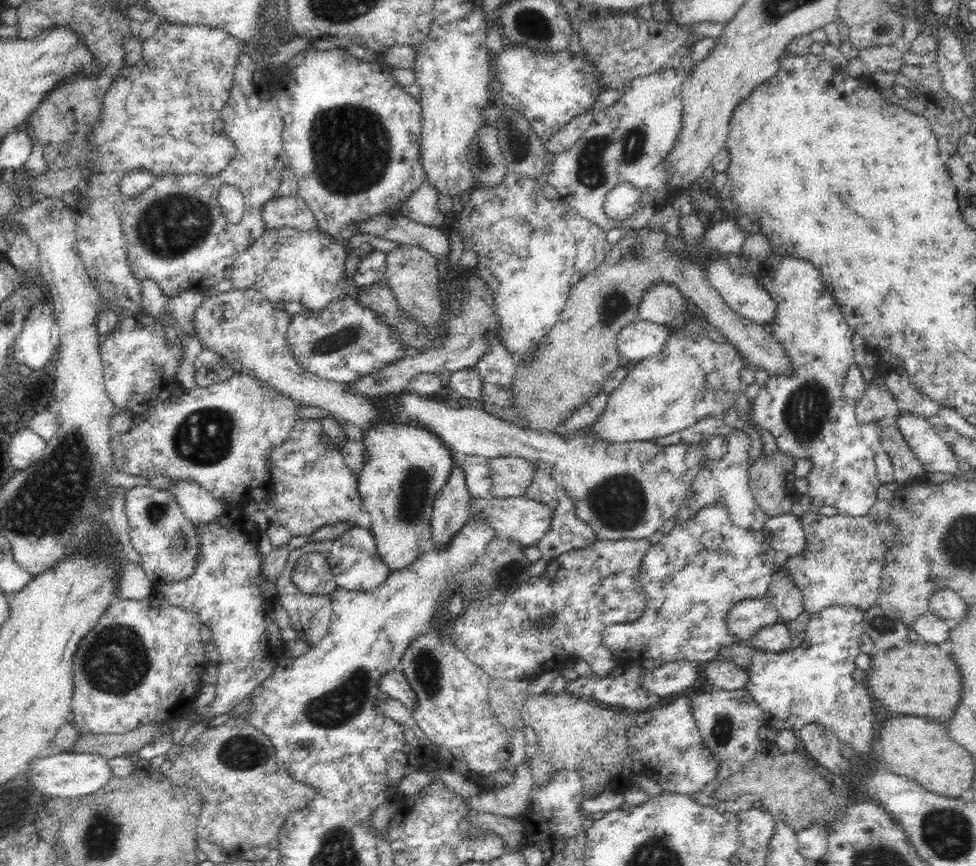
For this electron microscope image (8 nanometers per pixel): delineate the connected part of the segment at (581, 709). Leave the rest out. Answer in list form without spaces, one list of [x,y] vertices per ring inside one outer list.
[[[567,692],[530,694],[522,704],[521,717],[538,737],[537,755],[531,764],[534,786],[542,787],[560,770],[580,774],[584,799],[590,800],[609,790],[624,794],[634,788],[634,778],[644,776],[642,764],[628,756],[626,730],[636,720],[635,711],[626,707],[608,707]]]

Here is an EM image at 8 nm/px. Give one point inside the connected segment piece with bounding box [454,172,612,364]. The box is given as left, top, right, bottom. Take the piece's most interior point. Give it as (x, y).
(531, 251)

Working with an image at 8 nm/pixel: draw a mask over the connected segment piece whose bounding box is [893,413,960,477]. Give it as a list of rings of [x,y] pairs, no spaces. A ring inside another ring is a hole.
[[[902,413],[893,422],[910,445],[912,452],[922,462],[926,473],[942,472],[954,477],[956,472],[960,472],[959,458],[953,453],[951,443],[945,442],[940,436],[940,430],[930,427],[925,417]]]

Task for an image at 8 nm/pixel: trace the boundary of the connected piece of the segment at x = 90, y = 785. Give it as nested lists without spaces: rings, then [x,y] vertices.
[[[50,750],[30,762],[26,778],[30,780],[32,788],[44,796],[58,796],[58,798],[76,798],[93,794],[104,788],[112,778],[112,769],[108,767],[108,760],[95,753],[71,753],[70,751]]]

